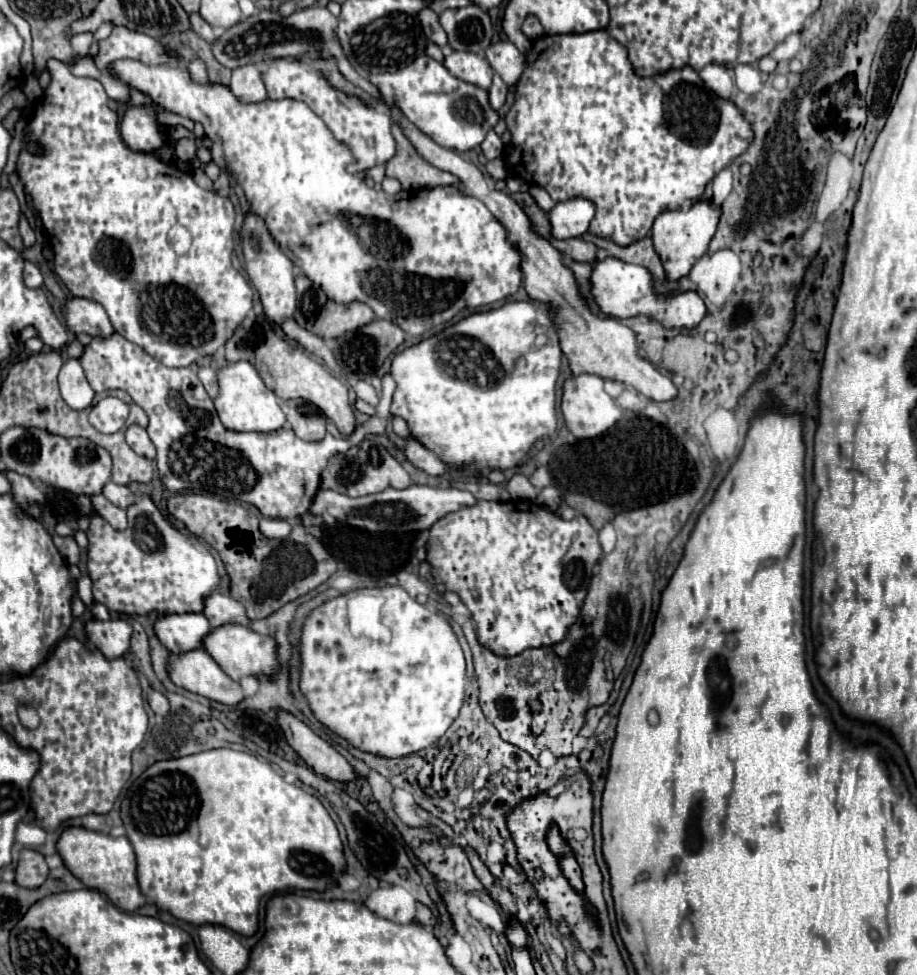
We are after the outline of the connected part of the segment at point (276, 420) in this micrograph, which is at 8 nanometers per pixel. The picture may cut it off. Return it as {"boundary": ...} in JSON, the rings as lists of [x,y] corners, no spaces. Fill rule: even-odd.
{"boundary":[[[241,360],[219,368],[217,376],[219,376],[219,394],[215,398],[215,408],[225,428],[235,432],[273,432],[285,426],[287,420],[279,406],[279,398],[263,384],[255,366]]]}

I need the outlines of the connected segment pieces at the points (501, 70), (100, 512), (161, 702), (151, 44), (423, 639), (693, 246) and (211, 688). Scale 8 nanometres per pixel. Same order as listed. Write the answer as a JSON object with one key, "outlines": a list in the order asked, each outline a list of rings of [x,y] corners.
{"outlines":[[[[501,40],[497,44],[491,44],[485,52],[485,58],[489,60],[491,68],[509,84],[517,84],[523,68],[525,68],[525,60],[523,60],[523,52],[519,52],[519,48],[509,42],[509,40]]],[[[103,494],[91,496],[91,504],[95,506],[95,514],[107,520],[115,530],[125,530],[127,528],[127,512],[103,498]]],[[[151,692],[147,700],[149,700],[149,706],[155,714],[161,714],[161,716],[169,714],[169,700],[161,692]]],[[[115,26],[111,36],[99,42],[99,52],[95,54],[95,66],[103,72],[111,72],[111,62],[121,58],[133,58],[147,66],[179,66],[181,56],[175,48],[163,44],[159,38],[149,34],[127,30],[125,26]]],[[[385,586],[369,590],[385,598],[383,622],[393,632],[391,640],[375,642],[355,638],[347,622],[347,600],[355,594],[337,596],[313,610],[303,626],[301,654],[301,690],[317,720],[347,738],[355,748],[385,758],[403,758],[437,742],[459,714],[465,694],[465,658],[449,622],[429,612],[413,600],[401,586]]],[[[697,200],[689,210],[669,210],[655,218],[651,236],[655,242],[655,250],[665,264],[665,272],[669,280],[679,280],[691,272],[697,260],[707,252],[709,242],[719,224],[721,206],[713,206],[711,200]]],[[[191,650],[181,656],[171,656],[169,674],[177,686],[221,704],[235,706],[245,698],[241,686],[231,680],[205,650]]]]}

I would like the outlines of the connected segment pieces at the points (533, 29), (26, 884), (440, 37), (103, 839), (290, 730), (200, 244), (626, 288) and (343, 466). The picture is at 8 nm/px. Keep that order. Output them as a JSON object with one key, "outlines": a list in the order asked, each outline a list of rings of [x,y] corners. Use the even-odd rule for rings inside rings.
{"outlines":[[[[527,16],[525,22],[523,22],[523,26],[521,26],[521,30],[523,30],[523,34],[525,34],[529,40],[543,36],[543,26],[541,26],[541,22],[539,22],[535,16]]],[[[21,850],[19,862],[17,862],[17,884],[23,888],[39,888],[47,876],[49,876],[49,868],[45,858],[37,852],[37,850]]],[[[425,8],[425,10],[419,12],[419,18],[421,18],[421,24],[423,24],[423,32],[425,32],[425,36],[431,42],[435,42],[441,48],[449,44],[447,42],[447,34],[445,34],[441,22],[439,22],[439,14],[437,12],[433,12],[431,8]]],[[[67,828],[57,842],[57,850],[65,866],[73,872],[73,876],[77,876],[87,888],[95,888],[107,894],[107,898],[117,908],[125,912],[135,912],[141,906],[145,906],[147,900],[141,894],[137,882],[137,858],[131,842],[125,836],[113,838],[109,834],[101,834],[85,828]]],[[[277,712],[277,720],[285,732],[289,746],[313,768],[317,774],[335,782],[351,782],[359,778],[359,772],[343,758],[331,744],[319,738],[309,726],[297,720],[289,712]]],[[[51,58],[47,62],[47,70],[51,74],[51,84],[47,86],[45,96],[43,96],[41,104],[37,106],[33,120],[27,126],[29,138],[33,138],[33,140],[43,144],[45,156],[39,158],[39,156],[31,156],[29,152],[21,152],[19,162],[17,162],[17,176],[23,182],[25,192],[31,196],[33,206],[39,212],[39,218],[43,222],[43,228],[51,236],[51,244],[53,244],[53,252],[55,252],[55,272],[57,272],[57,276],[63,280],[63,284],[69,288],[69,292],[75,298],[89,298],[89,300],[99,302],[105,308],[105,312],[109,314],[109,320],[111,320],[111,324],[113,324],[117,334],[121,334],[129,342],[141,346],[147,354],[151,354],[153,358],[157,358],[165,366],[189,366],[201,356],[215,354],[217,348],[223,346],[233,336],[235,328],[245,320],[245,316],[251,310],[251,300],[253,300],[253,290],[251,290],[249,282],[231,264],[231,254],[233,254],[231,232],[233,232],[233,222],[235,222],[235,212],[233,212],[231,200],[219,196],[217,192],[207,192],[207,190],[199,188],[193,182],[191,172],[183,172],[183,170],[179,170],[175,166],[167,166],[161,160],[157,160],[153,154],[131,152],[127,148],[127,144],[121,140],[121,136],[119,136],[117,112],[111,110],[109,96],[107,96],[105,88],[101,86],[101,82],[97,82],[93,78],[77,78],[77,76],[73,76],[69,66],[63,64],[57,58]],[[173,226],[183,226],[191,234],[191,246],[189,246],[189,250],[185,254],[177,254],[173,250],[173,246],[169,244],[167,234],[169,234],[169,230]]],[[[609,258],[603,262],[597,262],[591,274],[593,284],[593,296],[599,304],[599,308],[607,316],[615,318],[635,318],[635,316],[647,316],[655,322],[659,322],[663,328],[697,328],[699,322],[709,314],[703,298],[695,290],[685,292],[655,292],[653,290],[653,278],[651,272],[645,266],[635,266],[621,262],[617,258]]],[[[363,440],[359,446],[351,448],[349,452],[333,456],[321,474],[323,490],[335,490],[335,492],[351,496],[351,498],[383,492],[385,488],[403,490],[403,486],[411,486],[411,484],[413,484],[413,480],[405,472],[405,468],[387,452],[385,446],[375,444],[373,440]]]]}

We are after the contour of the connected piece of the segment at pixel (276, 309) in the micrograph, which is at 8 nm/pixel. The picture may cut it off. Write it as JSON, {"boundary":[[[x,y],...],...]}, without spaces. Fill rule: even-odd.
{"boundary":[[[255,212],[245,214],[245,222],[241,228],[243,238],[243,256],[245,256],[245,270],[253,286],[257,288],[265,316],[273,324],[281,324],[285,318],[291,318],[297,308],[297,294],[295,294],[295,264],[279,250],[277,242],[271,238],[271,232],[267,230],[263,218],[259,218]]]}

